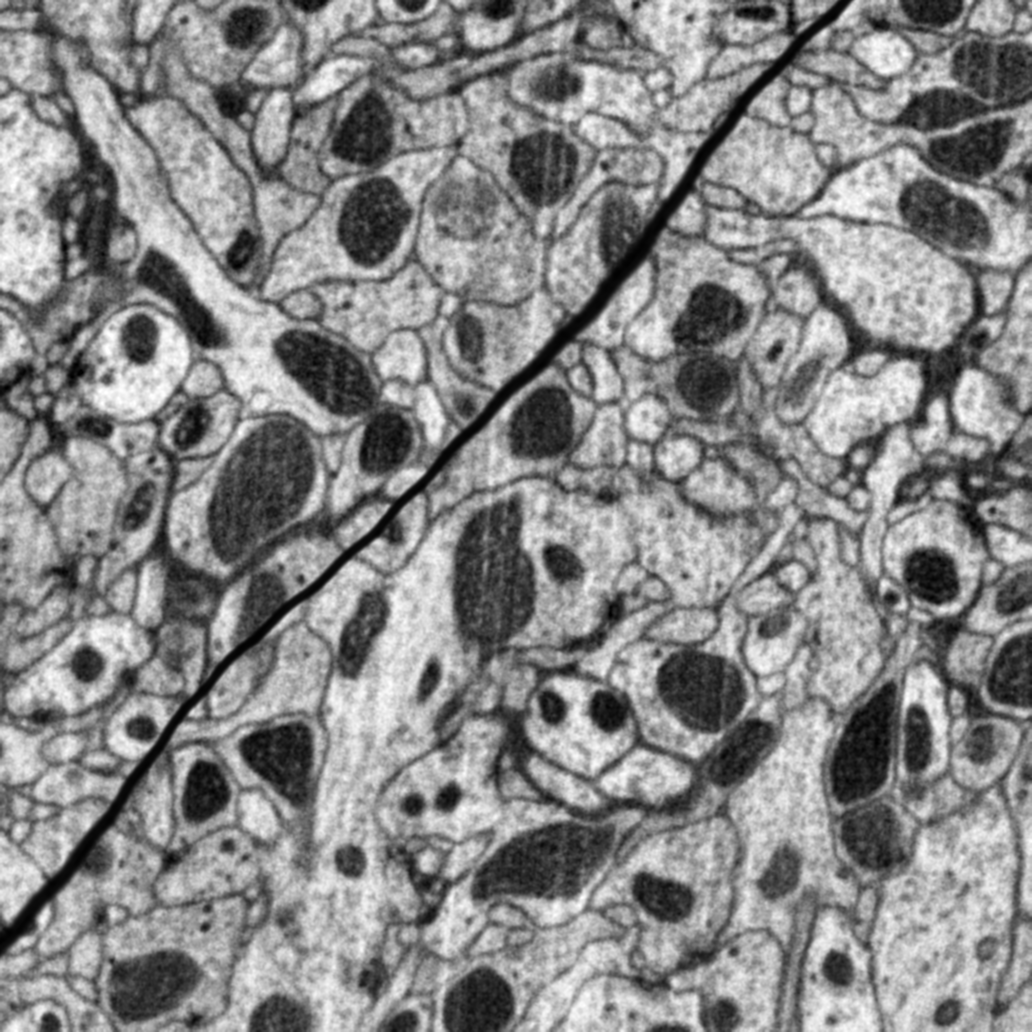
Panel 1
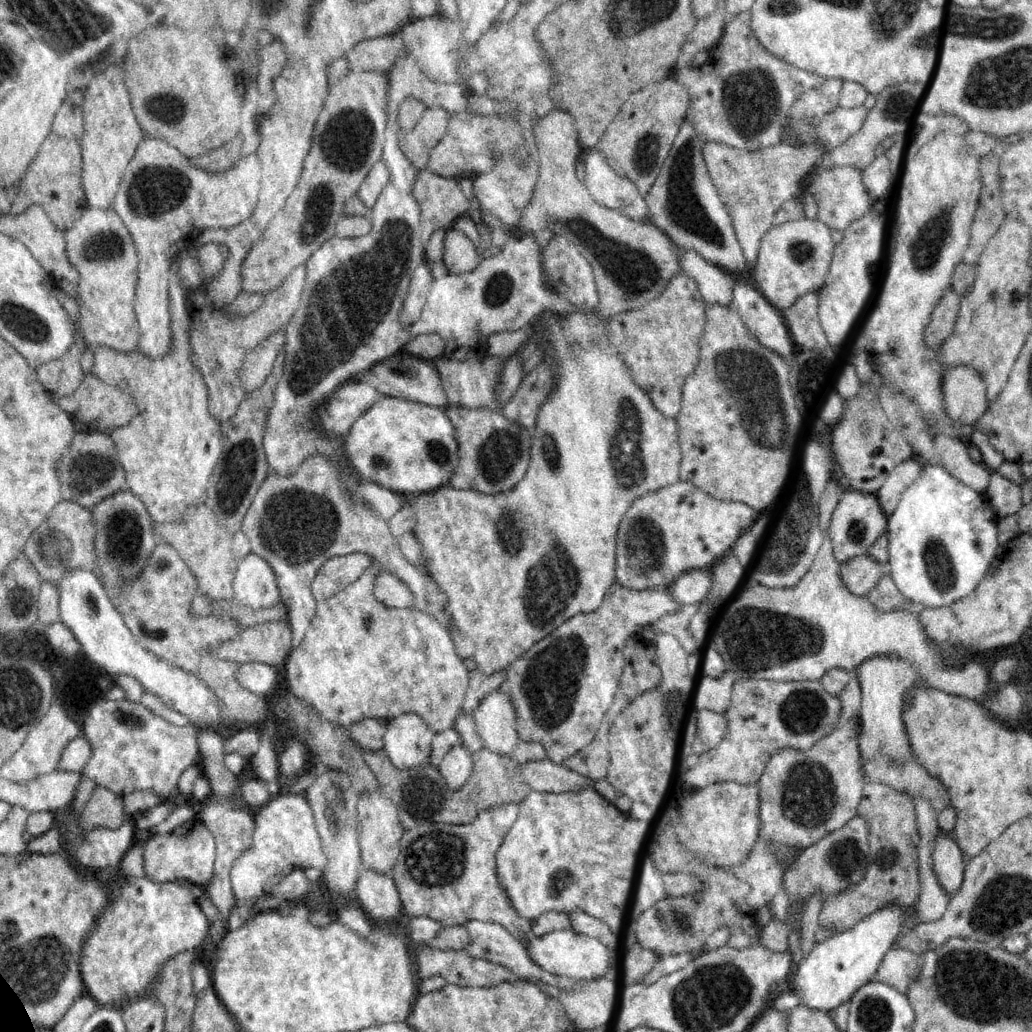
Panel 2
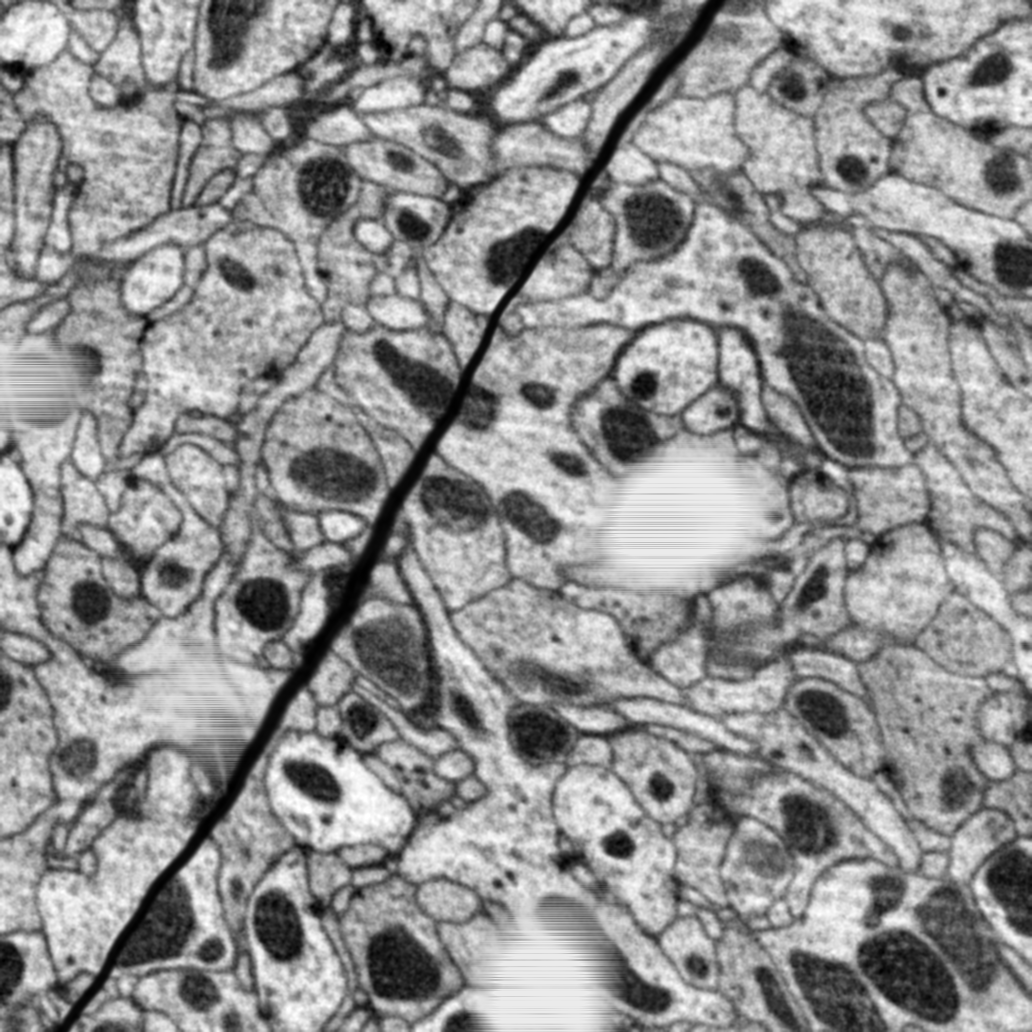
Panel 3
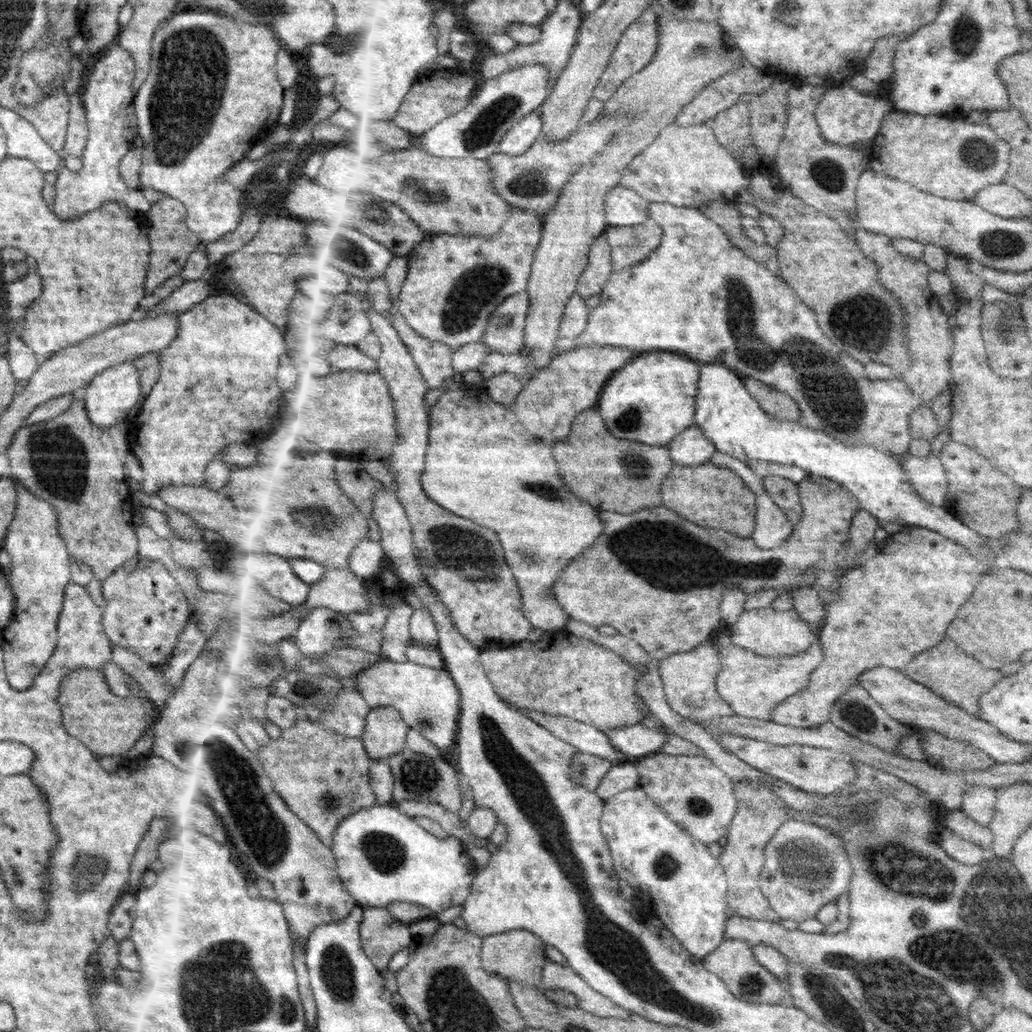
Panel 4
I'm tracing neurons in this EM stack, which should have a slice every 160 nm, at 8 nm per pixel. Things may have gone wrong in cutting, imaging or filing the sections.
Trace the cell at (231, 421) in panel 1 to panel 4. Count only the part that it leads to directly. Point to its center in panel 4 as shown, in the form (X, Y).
(416, 778)

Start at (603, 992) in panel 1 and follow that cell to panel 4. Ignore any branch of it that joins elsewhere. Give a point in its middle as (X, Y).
(886, 206)

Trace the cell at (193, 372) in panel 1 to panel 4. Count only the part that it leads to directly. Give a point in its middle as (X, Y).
(385, 734)

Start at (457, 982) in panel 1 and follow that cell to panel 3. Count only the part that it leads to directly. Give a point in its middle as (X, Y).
(918, 328)

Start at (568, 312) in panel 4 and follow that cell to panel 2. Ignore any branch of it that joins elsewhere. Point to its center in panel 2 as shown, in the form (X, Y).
(391, 589)

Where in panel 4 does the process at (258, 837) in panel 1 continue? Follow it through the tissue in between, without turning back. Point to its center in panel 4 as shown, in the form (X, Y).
(912, 704)

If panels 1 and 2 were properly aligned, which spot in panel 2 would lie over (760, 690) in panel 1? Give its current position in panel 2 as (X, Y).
(242, 554)

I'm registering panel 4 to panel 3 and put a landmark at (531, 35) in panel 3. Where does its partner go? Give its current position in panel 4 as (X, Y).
(470, 68)

